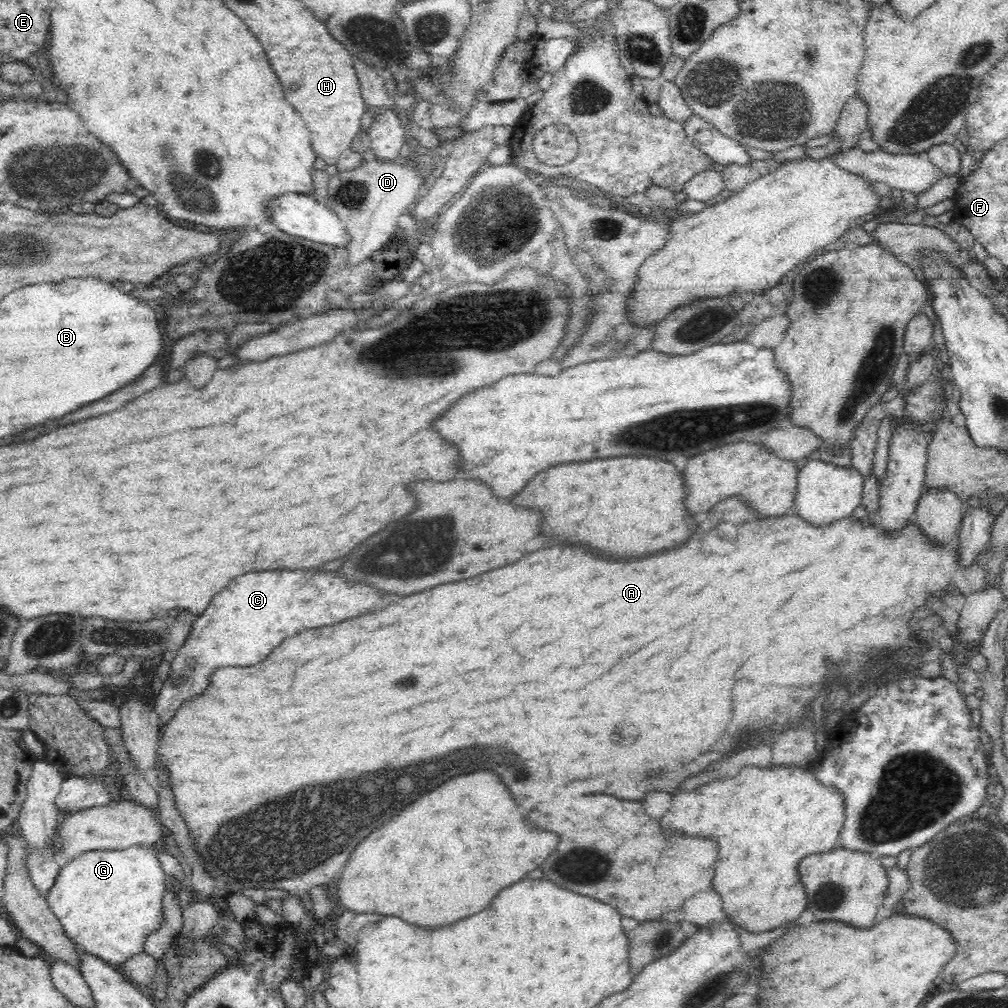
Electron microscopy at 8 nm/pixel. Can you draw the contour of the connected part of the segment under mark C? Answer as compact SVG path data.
M322 568L258 570L234 578L193 621L190 636L171 662L168 676L155 689L152 698L160 716L160 728L174 718L182 702L208 688L208 678L218 668L258 664L288 636L298 634L302 628L318 628L356 618L386 596L388 594L374 590L364 582L354 582L338 572L326 572Z

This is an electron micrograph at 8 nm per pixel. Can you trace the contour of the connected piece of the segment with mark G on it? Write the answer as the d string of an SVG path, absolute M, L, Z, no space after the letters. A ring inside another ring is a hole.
M136 845L124 849L92 850L83 852L60 870L46 899L77 948L111 965L124 964L132 956L143 952L142 945L148 934L156 932L164 924L162 898L167 888L166 876L156 855L158 849L158 845Z

